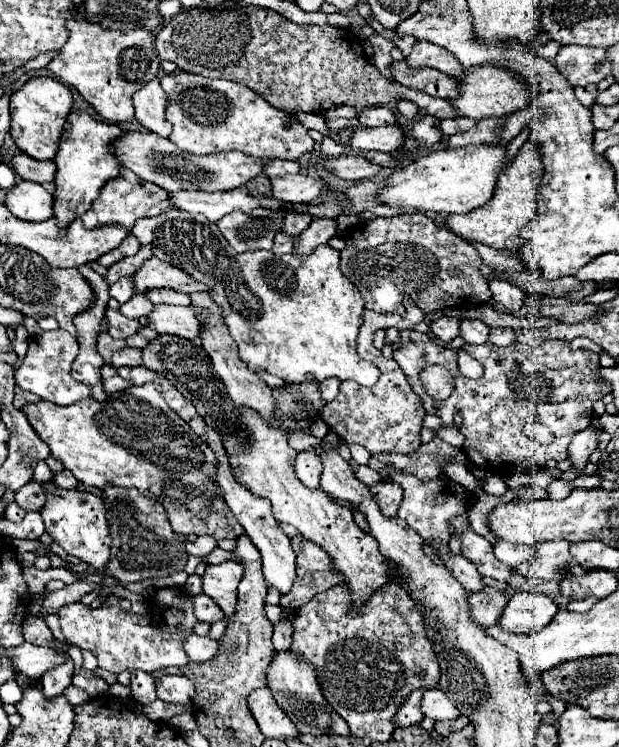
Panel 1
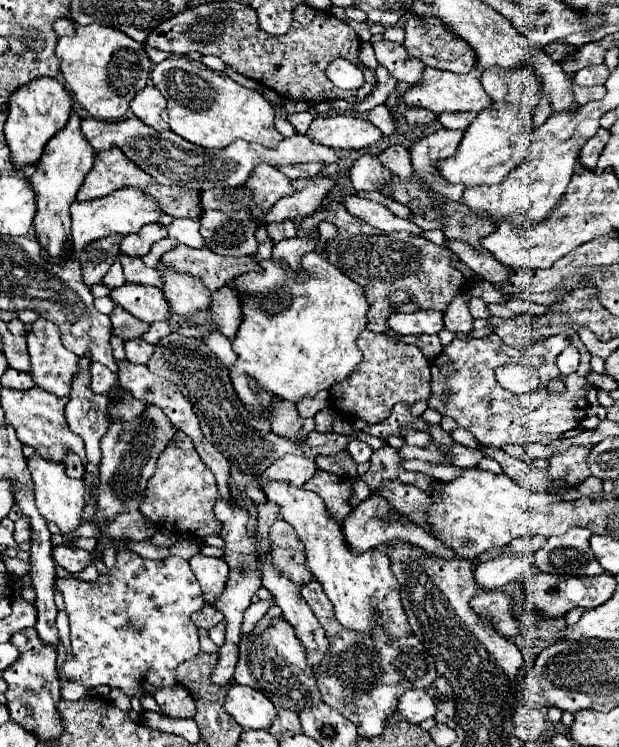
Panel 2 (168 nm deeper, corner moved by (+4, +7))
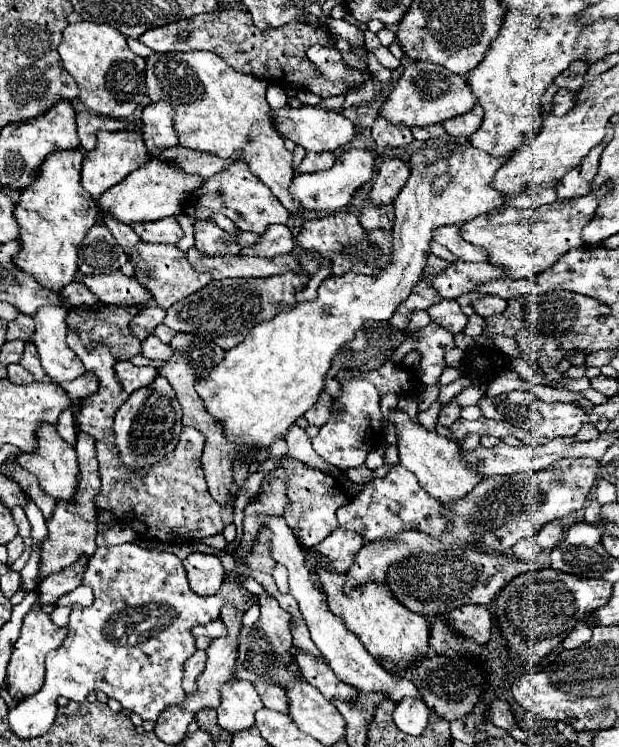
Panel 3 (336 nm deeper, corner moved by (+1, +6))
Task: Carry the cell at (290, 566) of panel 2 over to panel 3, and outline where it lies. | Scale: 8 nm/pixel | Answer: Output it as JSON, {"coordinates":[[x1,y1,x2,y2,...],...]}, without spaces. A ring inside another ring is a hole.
{"coordinates":[[263,527,259,531,259,537,253,545,251,555,247,557,247,565,253,571,263,571,263,573,273,573,275,569,275,559,271,557,271,543,267,543,267,537,271,539,271,529]]}

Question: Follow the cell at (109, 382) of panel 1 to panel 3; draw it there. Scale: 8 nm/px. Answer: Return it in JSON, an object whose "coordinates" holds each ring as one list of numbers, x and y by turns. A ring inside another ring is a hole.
{"coordinates":[[85,373,83,377,69,381,69,383,63,383,61,387,69,393,71,399,85,399,91,393,95,393,95,389,99,389,99,379,93,373]]}

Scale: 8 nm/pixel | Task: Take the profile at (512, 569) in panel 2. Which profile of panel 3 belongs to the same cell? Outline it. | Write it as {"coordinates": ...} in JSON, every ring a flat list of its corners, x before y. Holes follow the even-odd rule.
{"coordinates":[[535,537,521,539,517,545,513,545,513,547,511,547,511,555,513,555,513,559,525,561,525,563,533,563,533,561,537,561,539,551,541,551,541,547,537,545]]}

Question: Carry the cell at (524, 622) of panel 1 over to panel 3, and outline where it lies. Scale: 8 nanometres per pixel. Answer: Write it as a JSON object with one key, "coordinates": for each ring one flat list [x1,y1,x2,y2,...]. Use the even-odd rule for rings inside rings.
{"coordinates":[[461,605,455,611,451,611,449,619,459,633,473,637,479,643,491,641,491,613,485,605]]}

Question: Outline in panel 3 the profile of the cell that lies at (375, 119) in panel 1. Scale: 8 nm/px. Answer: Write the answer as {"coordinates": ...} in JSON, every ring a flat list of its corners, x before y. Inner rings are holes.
{"coordinates":[[377,117,371,135,379,147,405,147,413,141,411,129,407,125,391,125,385,117]]}

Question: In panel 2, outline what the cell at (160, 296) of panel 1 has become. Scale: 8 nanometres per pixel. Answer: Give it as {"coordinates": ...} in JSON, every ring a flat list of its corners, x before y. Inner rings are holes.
{"coordinates":[[122,254,120,256,120,264,124,268,126,280,132,280,136,284,150,284,150,286,158,286,160,288,160,284,162,284,160,274,154,268,146,266,142,262,142,258,130,258,130,256]]}

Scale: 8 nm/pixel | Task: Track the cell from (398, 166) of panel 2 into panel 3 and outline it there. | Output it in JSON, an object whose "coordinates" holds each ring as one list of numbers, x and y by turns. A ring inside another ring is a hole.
{"coordinates":[[395,157,389,161,383,159,371,189,371,199,375,201,375,205,391,203,397,197,397,193,403,189,403,185,407,183,407,177,409,177,407,161,401,161]]}

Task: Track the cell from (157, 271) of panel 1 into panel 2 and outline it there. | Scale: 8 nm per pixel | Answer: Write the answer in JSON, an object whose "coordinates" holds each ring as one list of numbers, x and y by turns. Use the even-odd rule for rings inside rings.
{"coordinates":[[176,246,174,250,162,256,162,262,178,272,188,272,200,278,210,292,224,286,228,280,246,274,246,272,260,272,260,264,254,262,252,256,232,258,232,256,218,256,208,248,190,248,190,246]]}

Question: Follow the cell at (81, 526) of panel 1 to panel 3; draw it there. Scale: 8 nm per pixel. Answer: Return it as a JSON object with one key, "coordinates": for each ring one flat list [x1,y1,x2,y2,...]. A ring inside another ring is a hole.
{"coordinates":[[51,425,39,427,39,449,35,453,23,453,17,457,17,463,33,473,39,479,41,489,51,495,55,501,71,501,75,497,75,489,79,487,79,465,77,465,77,453,71,449]]}

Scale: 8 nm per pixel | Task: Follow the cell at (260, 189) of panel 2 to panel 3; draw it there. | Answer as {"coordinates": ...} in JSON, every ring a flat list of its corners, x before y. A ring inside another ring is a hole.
{"coordinates":[[239,161,231,165,229,169,217,173,209,181,205,181,203,187,189,193,183,203,183,213,193,219,211,219,211,213,215,211,229,217,241,231,255,231,259,235,265,233,269,225,287,223,290,218,285,207,281,205,281,201,277,201,277,197,273,197,267,185,263,185,263,181,259,181,259,177,251,173,245,161]]}

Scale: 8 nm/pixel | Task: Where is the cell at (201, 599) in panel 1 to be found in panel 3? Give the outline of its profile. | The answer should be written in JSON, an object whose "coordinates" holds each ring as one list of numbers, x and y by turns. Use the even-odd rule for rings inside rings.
{"coordinates":[[215,619,215,621,207,623,207,625,197,625,195,629,191,629,191,633,193,633,195,637,207,635,207,637,215,639,215,637,225,637,225,635,227,635,227,629,225,629,225,625,223,625,221,619]]}

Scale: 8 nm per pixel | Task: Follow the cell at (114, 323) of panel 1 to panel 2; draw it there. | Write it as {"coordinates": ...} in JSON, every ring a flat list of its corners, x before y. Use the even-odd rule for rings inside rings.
{"coordinates":[[120,306,114,308,114,312,110,314,110,320,112,320,114,336,120,336,122,340,142,338,142,334,150,330,150,324,136,320,130,312,124,312,124,308,120,308]]}

